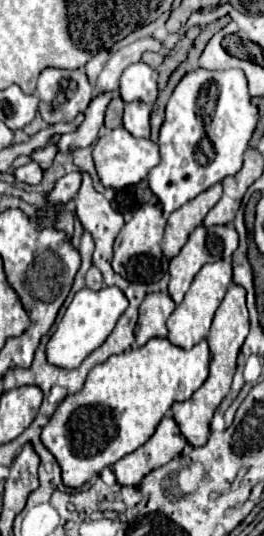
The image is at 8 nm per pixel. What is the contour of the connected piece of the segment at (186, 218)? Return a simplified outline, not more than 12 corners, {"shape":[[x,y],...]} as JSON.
{"shape":[[221,184],[171,212],[161,250],[179,254],[189,234],[219,202]]}

